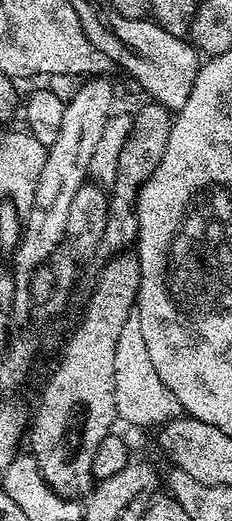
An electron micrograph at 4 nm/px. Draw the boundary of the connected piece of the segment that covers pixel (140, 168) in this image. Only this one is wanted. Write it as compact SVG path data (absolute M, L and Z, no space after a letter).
M146 102L139 112L133 113L133 117L132 130L124 142L124 150L120 150L120 166L116 170L116 178L108 188L108 226L104 226L101 247L107 248L107 253L110 254L127 251L138 239L138 195L148 178L152 178L152 170L160 166L160 158L164 158L172 123L171 109L153 102Z

